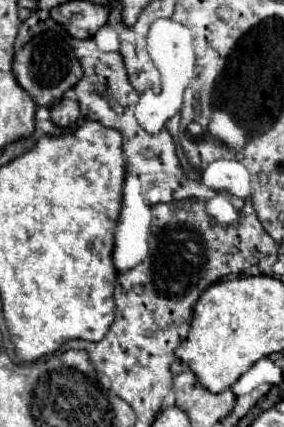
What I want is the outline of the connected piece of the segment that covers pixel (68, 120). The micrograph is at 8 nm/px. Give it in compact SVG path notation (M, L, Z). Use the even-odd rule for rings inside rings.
M61 99L55 107L51 107L51 119L53 123L61 127L71 127L79 119L79 103L73 99Z

